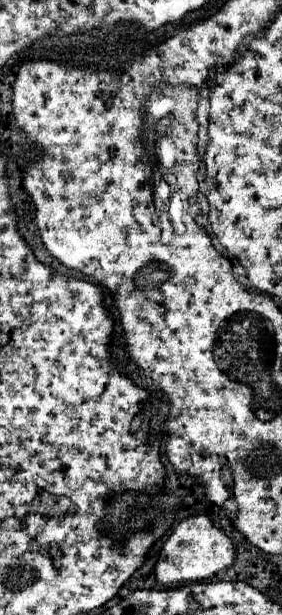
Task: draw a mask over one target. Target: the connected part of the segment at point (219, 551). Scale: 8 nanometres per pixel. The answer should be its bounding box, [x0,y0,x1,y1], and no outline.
[153,515,237,585]

